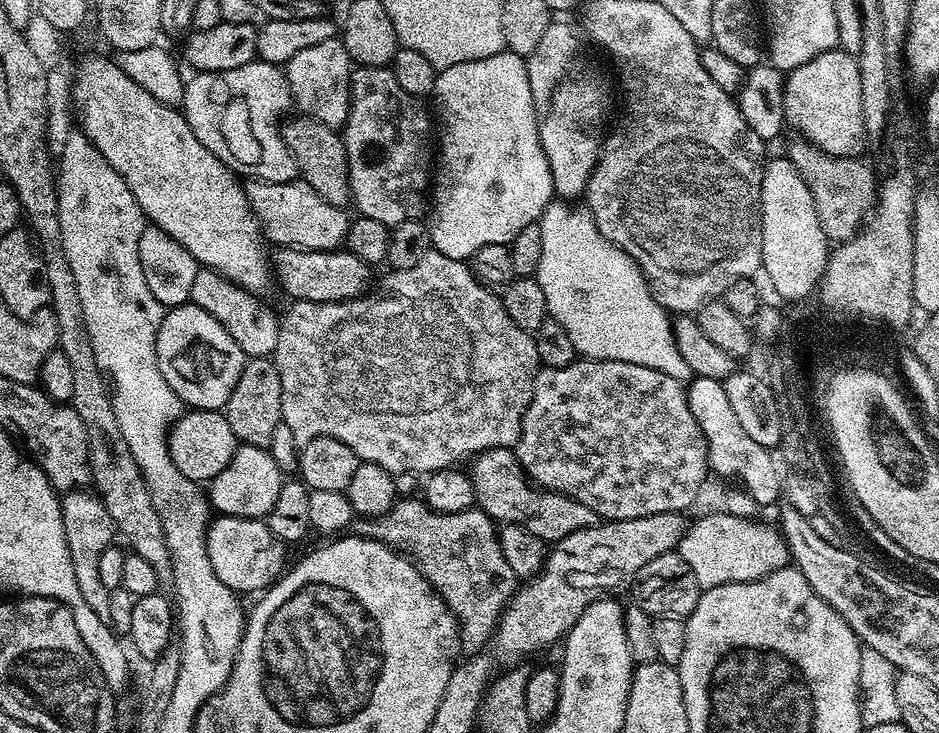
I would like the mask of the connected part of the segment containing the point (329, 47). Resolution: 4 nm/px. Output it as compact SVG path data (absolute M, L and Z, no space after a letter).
M340 38L318 42L318 46L309 46L294 54L294 58L287 62L286 75L288 85L292 87L295 107L311 120L337 130L343 129L350 114L350 78L353 67L353 62L344 49L344 41Z

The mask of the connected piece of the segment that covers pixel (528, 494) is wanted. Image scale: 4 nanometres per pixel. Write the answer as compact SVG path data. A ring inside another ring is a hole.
M488 448L484 452L477 452L471 464L475 507L481 508L490 519L500 524L520 524L530 530L530 534L546 542L555 542L578 530L601 523L602 517L590 510L590 506L582 506L582 502L560 492L549 492L536 487L525 476L516 453L511 448Z

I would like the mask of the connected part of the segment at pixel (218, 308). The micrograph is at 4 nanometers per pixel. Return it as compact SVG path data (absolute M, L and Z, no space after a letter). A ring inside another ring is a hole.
M201 266L198 274L194 274L194 287L190 290L190 301L196 304L210 318L218 321L238 342L238 346L244 351L245 357L254 356L271 357L278 346L278 330L280 320L272 313L270 305L255 292L248 292L241 284L235 284L225 276L220 276L213 268Z

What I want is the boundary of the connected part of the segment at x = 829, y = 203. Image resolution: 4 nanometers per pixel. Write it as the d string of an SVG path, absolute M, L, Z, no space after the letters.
M793 135L793 140L788 144L786 159L802 174L802 182L806 182L806 190L810 190L810 198L814 198L814 210L818 210L818 222L822 222L822 230L829 242L843 242L851 240L857 232L861 231L862 225L867 221L871 211L876 206L878 199L878 176L872 173L868 164L863 164L863 159L855 156L835 156L826 154L818 146L814 146L803 136Z

